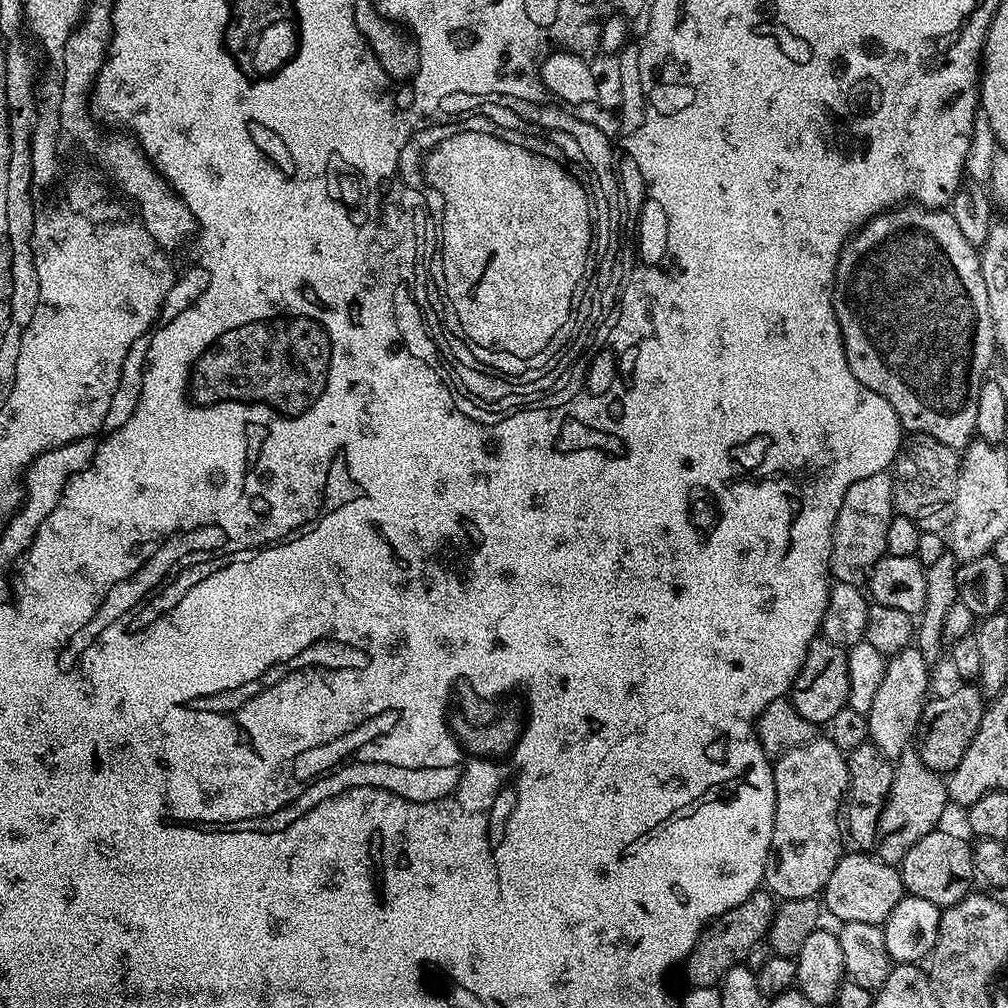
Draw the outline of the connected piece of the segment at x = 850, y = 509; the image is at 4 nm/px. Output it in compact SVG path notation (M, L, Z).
M887 471L870 474L850 486L842 498L838 518L832 527L830 572L837 581L856 582L886 554L886 530L894 515L892 477Z

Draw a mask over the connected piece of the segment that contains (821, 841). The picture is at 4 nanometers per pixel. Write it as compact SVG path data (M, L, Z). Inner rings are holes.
M817 738L778 757L772 773L776 791L771 851L774 858L770 858L764 867L764 884L767 891L780 900L819 897L826 882L830 882L830 874L834 874L834 866L846 852L844 840L840 837L842 805L848 791L848 761L845 753L834 746L832 740Z

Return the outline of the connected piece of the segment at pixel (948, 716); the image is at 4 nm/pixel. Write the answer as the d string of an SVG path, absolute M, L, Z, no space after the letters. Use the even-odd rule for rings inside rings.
M960 686L945 696L929 699L920 715L920 727L914 741L915 751L920 753L922 762L930 766L930 770L941 774L951 774L962 762L962 754L966 754L966 746L978 734L978 726L982 722L982 714L986 707L985 697L979 687Z

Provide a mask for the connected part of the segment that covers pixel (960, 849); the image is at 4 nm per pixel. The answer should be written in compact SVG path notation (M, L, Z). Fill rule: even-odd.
M937 830L926 834L904 856L898 865L904 879L904 891L909 896L926 898L937 904L941 910L958 903L962 897L973 891L972 880L977 879L972 861L972 844L952 832Z

